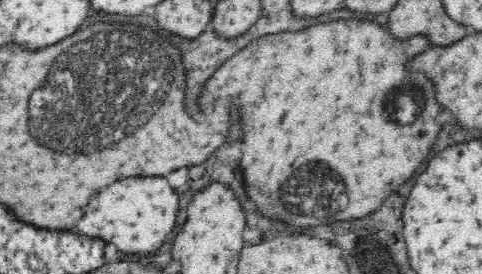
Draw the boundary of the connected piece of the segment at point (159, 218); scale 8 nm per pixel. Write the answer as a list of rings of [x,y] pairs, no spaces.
[[[163,176],[149,178],[125,178],[111,186],[105,186],[95,200],[87,206],[85,216],[77,222],[81,234],[91,238],[103,238],[127,254],[147,254],[163,246],[167,234],[175,230],[175,216],[179,198]]]

